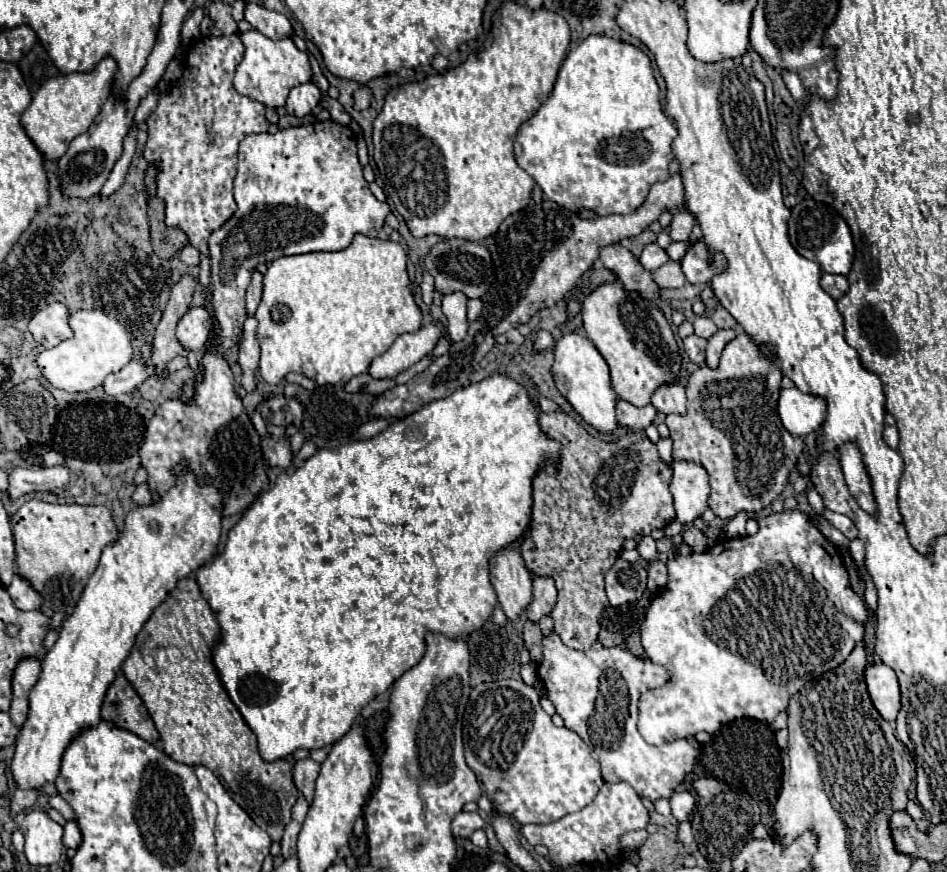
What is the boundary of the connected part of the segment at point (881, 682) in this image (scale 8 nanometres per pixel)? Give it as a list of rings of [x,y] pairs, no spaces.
[[[884,663],[868,665],[866,685],[878,713],[886,721],[894,721],[900,711],[900,685],[894,669]]]

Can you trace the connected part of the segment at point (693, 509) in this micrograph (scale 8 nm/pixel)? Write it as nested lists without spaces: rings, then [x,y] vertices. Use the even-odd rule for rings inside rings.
[[[676,461],[672,467],[670,491],[674,495],[676,521],[680,521],[682,525],[690,525],[706,509],[710,493],[706,471],[700,465]]]

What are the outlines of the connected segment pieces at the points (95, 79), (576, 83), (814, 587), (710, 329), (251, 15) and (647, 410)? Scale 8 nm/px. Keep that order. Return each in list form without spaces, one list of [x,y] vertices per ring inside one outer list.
[[[104,57],[92,71],[88,73],[68,73],[68,75],[56,75],[48,79],[34,95],[30,107],[22,115],[22,125],[28,133],[28,137],[36,143],[36,147],[42,151],[46,161],[58,159],[66,153],[70,141],[92,125],[94,117],[102,109],[104,101],[112,93],[114,75],[116,75],[116,61],[114,57]]]
[[[590,35],[568,51],[548,101],[518,129],[514,143],[516,161],[534,177],[546,197],[564,209],[592,209],[600,217],[634,213],[646,201],[650,187],[670,177],[668,165],[674,159],[672,141],[678,131],[664,115],[658,95],[660,87],[654,79],[648,55],[630,43]]]
[[[798,509],[760,517],[756,535],[718,541],[714,547],[710,547],[708,551],[698,553],[698,555],[688,555],[688,557],[674,555],[674,559],[668,561],[668,585],[664,587],[660,597],[656,597],[652,601],[652,605],[646,611],[644,623],[640,625],[640,641],[642,641],[646,655],[650,657],[652,663],[666,667],[666,671],[670,675],[668,683],[658,687],[654,695],[642,695],[638,701],[638,731],[644,737],[644,741],[650,745],[662,745],[668,741],[692,737],[698,731],[706,731],[706,733],[714,735],[716,731],[720,731],[726,723],[732,723],[734,719],[758,719],[758,721],[772,723],[780,711],[786,711],[788,699],[794,693],[798,693],[806,681],[810,681],[816,675],[822,675],[824,671],[838,667],[850,655],[850,651],[854,649],[854,643],[858,643],[862,639],[864,625],[850,619],[844,613],[844,601],[848,603],[848,599],[838,599],[838,595],[836,595],[836,593],[844,593],[844,591],[852,591],[852,589],[850,589],[848,573],[840,559],[840,553],[812,523],[812,517]]]
[[[698,315],[698,317],[694,319],[694,333],[696,333],[698,337],[708,339],[708,337],[712,337],[716,331],[718,331],[718,327],[714,325],[714,321],[712,321],[710,317]]]
[[[246,3],[246,13],[244,19],[250,21],[254,29],[258,29],[262,35],[270,39],[282,39],[282,37],[294,37],[294,29],[290,21],[276,11],[268,11],[262,5]]]
[[[618,399],[616,415],[618,415],[618,423],[622,427],[626,427],[630,431],[638,431],[638,433],[642,433],[656,419],[656,413],[654,413],[652,405],[646,405],[642,409],[638,409],[638,407],[630,405],[628,401],[622,401],[622,399]]]

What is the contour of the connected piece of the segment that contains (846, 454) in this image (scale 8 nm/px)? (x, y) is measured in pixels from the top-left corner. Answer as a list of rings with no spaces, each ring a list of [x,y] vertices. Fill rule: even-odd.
[[[844,443],[836,449],[836,457],[840,461],[848,491],[852,493],[852,497],[858,501],[858,505],[870,513],[872,517],[876,517],[876,501],[874,501],[874,493],[872,493],[872,483],[866,471],[859,449],[855,443]]]

